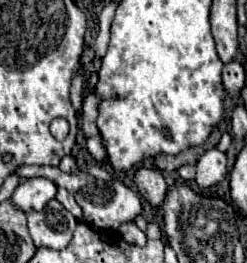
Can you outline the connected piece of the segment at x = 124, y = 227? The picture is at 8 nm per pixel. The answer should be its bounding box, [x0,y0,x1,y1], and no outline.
[118,222,147,246]

